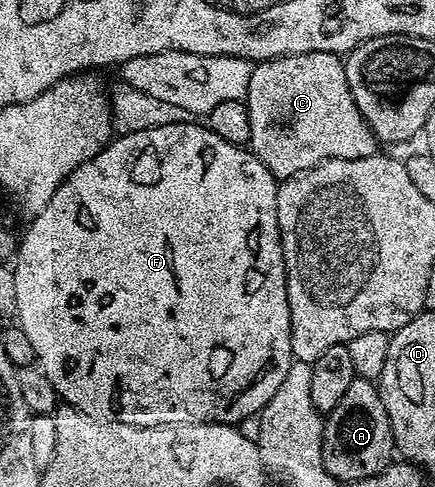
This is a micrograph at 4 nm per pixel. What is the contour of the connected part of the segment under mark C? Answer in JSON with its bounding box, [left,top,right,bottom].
[244,52,379,181]

